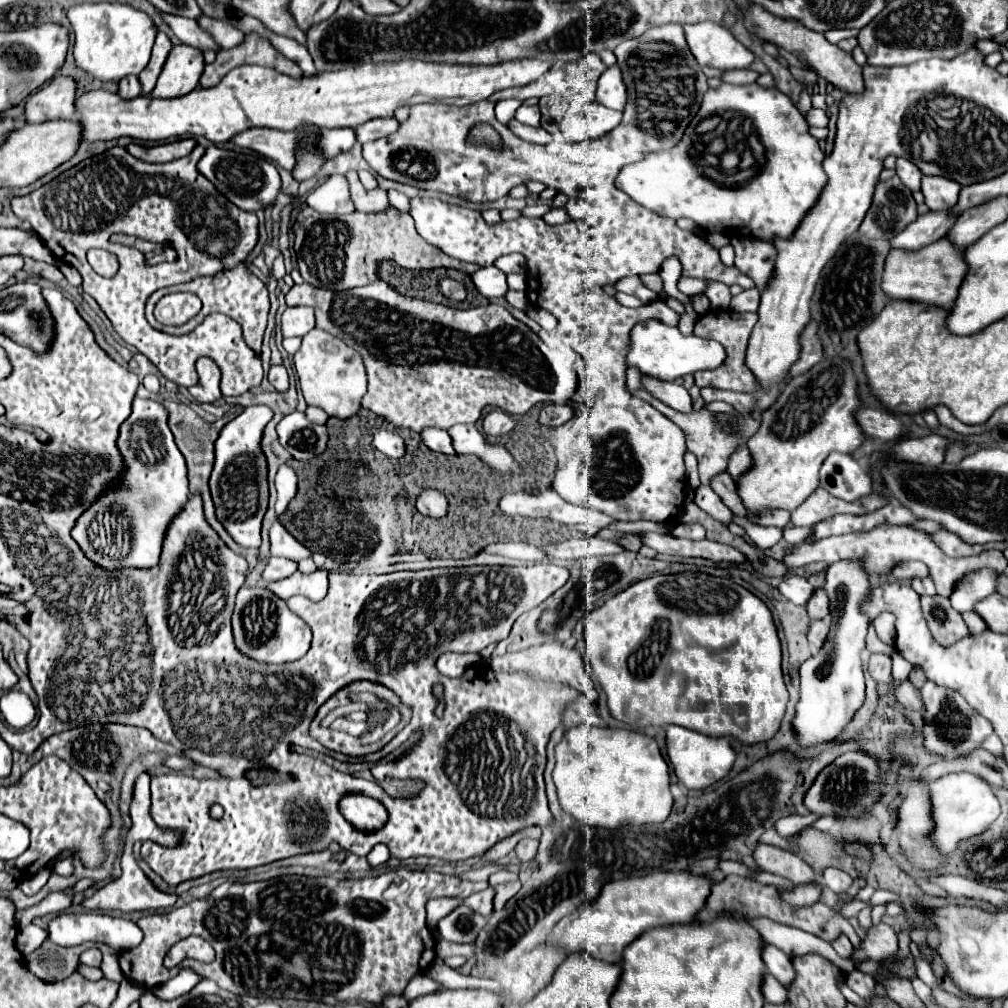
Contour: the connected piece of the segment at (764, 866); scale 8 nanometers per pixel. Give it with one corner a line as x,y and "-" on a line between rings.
758,845
754,859
762,871
782,875
782,877
790,879
794,885
822,883
822,877
818,873
814,873
798,855
794,855
790,851
782,851
782,849
770,847
770,845

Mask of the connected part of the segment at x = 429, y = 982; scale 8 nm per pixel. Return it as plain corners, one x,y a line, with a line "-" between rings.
417,974
410,980
403,994
408,1001
412,1001
419,996
433,993
439,989
441,989
439,983
426,975

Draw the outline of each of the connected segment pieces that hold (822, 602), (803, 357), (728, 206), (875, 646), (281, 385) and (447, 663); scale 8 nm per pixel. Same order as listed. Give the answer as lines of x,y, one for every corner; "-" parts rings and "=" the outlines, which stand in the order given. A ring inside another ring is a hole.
818,589
806,607
808,607
808,617
812,621
824,619
828,615
828,597
826,597
826,593
822,589
=
810,321
806,325
800,341
802,341
802,353
800,353
800,359
794,363
794,367
790,369
790,379
804,373
812,365
816,365
824,353
824,345
822,345
822,339
818,337
818,323
816,321
=
722,83
720,87
706,91
694,121
690,121
684,137
674,149
650,153
642,161
626,165
620,171
616,185
646,209
672,219
688,217
704,231
720,231
722,235
734,231
746,237
768,241
772,241
774,237
788,239
800,227
802,219
816,205
822,189
826,187
828,177
822,169
824,157
826,155
820,149
818,139
810,135
806,119
800,115
788,95
784,95
776,87
764,89
758,83
-
742,141
750,149
750,161
742,159
742,163
738,161
738,167
734,169
724,167
722,155
734,151
734,145
=
870,625
868,635
866,635
866,651
868,651
868,653
886,653
886,655
890,655
894,649
892,649
892,647
888,647
888,645
884,645
884,643
876,637
874,627
=
274,365
270,367
270,373
268,373
268,381
278,389
278,391
286,391
288,389
288,373
282,365
=
444,653
444,655
440,655
436,667
446,677
462,677
468,667
472,667
480,661
482,661
482,657
478,653

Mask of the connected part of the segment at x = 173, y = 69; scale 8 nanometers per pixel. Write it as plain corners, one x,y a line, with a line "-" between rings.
184,43
174,45
152,91
152,97
166,99
190,93
198,85
202,71
204,71
204,55
200,49

